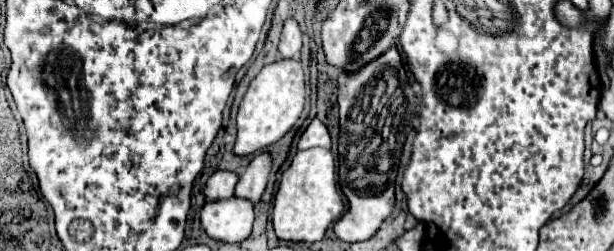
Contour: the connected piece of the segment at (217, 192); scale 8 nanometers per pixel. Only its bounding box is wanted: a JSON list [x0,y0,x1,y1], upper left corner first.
[205,169,239,201]

